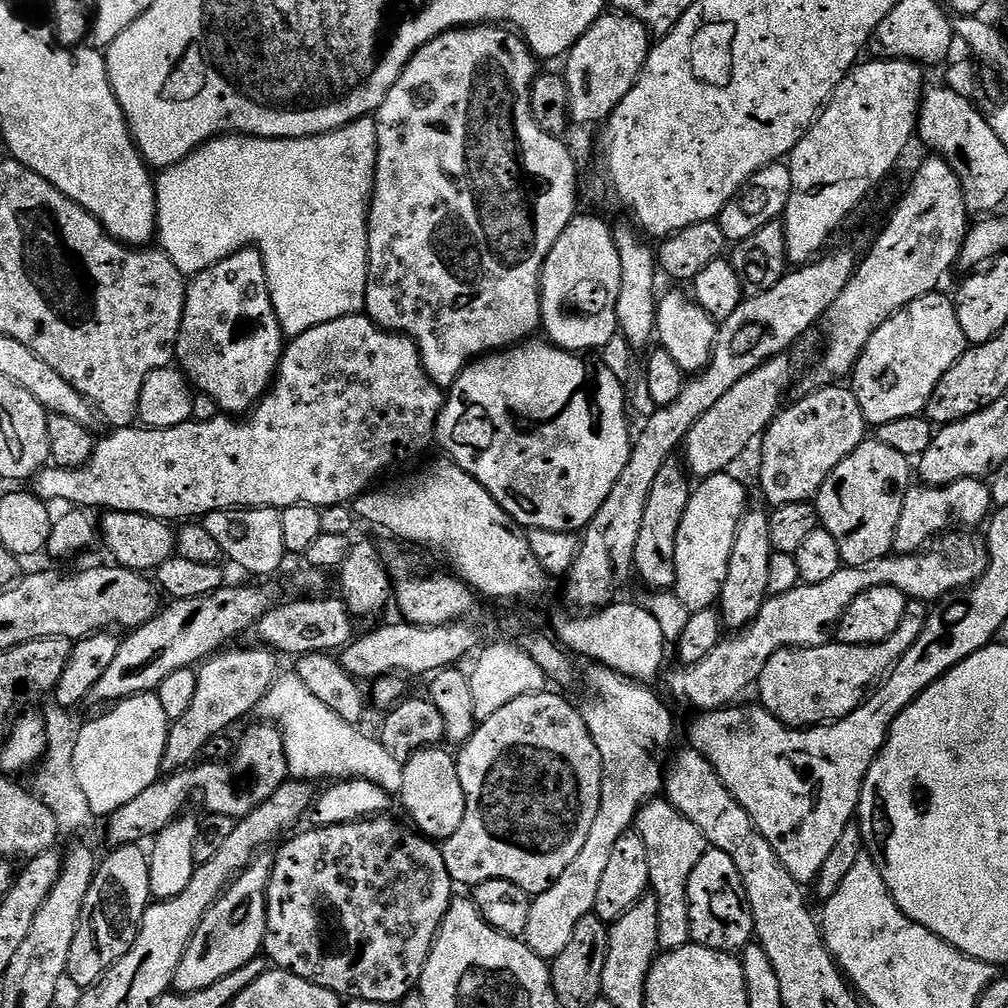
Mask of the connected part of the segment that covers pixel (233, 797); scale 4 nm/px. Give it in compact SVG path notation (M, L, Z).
M272 722L259 723L254 725L253 728L246 729L244 737L239 737L238 743L235 745L235 755L227 762L200 762L195 766L189 766L181 771L173 772L167 778L150 785L146 790L142 790L142 794L138 794L138 798L134 798L130 802L126 802L126 806L122 806L118 811L113 812L106 820L109 845L140 844L142 840L140 836L155 838L166 825L172 823L187 809L184 807L195 796L197 802L204 807L203 811L205 813L226 814L236 821L244 816L249 816L254 810L258 810L258 806L262 806L262 802L270 799L289 779L288 763L286 762L284 743L282 742L282 734L279 727Z

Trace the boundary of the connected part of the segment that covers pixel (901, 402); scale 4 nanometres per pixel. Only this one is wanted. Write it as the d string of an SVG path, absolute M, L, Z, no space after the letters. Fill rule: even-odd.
M937 290L910 302L910 306L878 326L874 338L866 342L866 350L862 350L850 375L850 387L869 425L921 415L927 409L934 386L942 382L942 374L968 351L970 345L958 323L953 297L942 293Z

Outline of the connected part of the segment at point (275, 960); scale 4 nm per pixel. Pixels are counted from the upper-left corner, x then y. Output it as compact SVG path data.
M381 814L366 820L356 820L352 824L331 824L325 828L312 826L309 827L309 832L297 831L295 833L297 836L293 840L285 839L279 845L280 853L274 856L272 870L268 877L266 934L262 949L263 955L275 967L298 974L298 978L306 978L318 986L326 986L326 990L334 990L340 997L347 998L349 1001L365 1000L366 1002L378 1002L382 1006L399 1005L400 1001L405 1000L408 993L419 985L432 943L435 942L438 930L446 918L446 910L452 905L454 899L453 869L446 856L446 861L444 861L444 856L440 853L441 845L429 840L427 836L421 836L407 823L399 824L390 817L391 815Z

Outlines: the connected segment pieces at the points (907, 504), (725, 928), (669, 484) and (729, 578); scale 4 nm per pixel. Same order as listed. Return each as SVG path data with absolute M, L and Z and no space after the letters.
M966 478L937 488L909 487L902 506L902 518L898 518L898 530L894 534L892 547L901 556L919 553L927 549L931 545L928 543L932 539L935 541L941 534L951 533L961 526L972 526L968 524L983 525L989 519L993 508L991 487L983 479Z
M709 847L708 852L702 854L702 862L694 866L694 874L690 874L688 905L691 943L733 954L753 943L752 912L748 908L746 890L742 886L742 874L738 874L738 866L734 866L734 861L722 854L722 850Z
M669 462L662 466L658 478L654 478L654 490L646 501L646 514L642 518L642 527L638 533L638 542L634 546L634 562L632 567L635 575L648 590L672 590L676 586L676 563L674 550L678 542L678 526L682 526L682 514L686 514L688 500L693 489L688 488L690 476L679 463Z
M745 512L734 538L734 550L730 550L730 566L726 570L726 582L720 591L718 611L723 623L739 630L748 624L762 610L768 599L768 583L770 582L770 558L772 557L772 543L770 542L769 513Z

